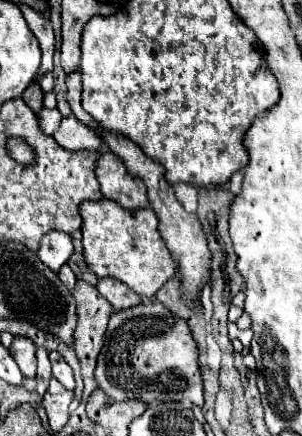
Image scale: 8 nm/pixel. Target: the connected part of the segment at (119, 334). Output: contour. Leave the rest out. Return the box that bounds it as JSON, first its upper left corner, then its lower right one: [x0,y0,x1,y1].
[96,301,202,407]

